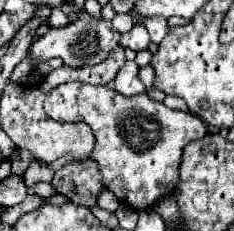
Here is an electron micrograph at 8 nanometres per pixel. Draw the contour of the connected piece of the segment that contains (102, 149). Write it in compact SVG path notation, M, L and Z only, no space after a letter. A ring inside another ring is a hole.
M64 83L56 87L46 95L44 111L56 121L84 121L92 127L96 135L92 159L100 165L106 189L136 211L148 209L158 197L176 189L184 145L208 133L204 121L192 113L168 109L164 103L152 101L146 93L122 97L112 87L88 83Z

